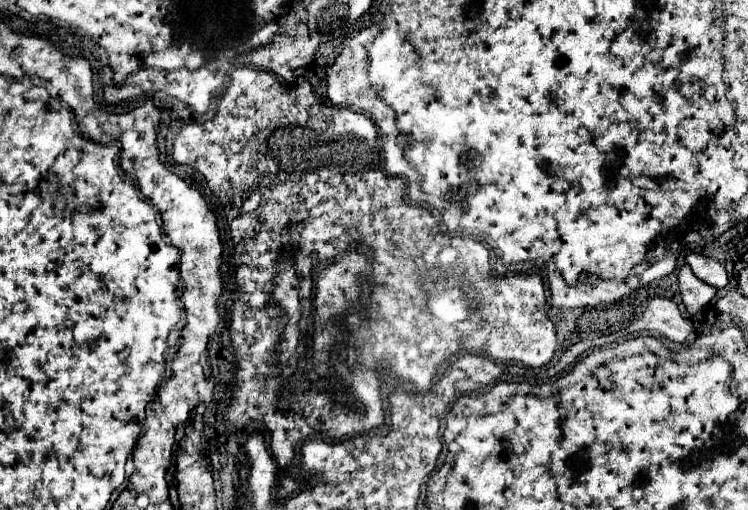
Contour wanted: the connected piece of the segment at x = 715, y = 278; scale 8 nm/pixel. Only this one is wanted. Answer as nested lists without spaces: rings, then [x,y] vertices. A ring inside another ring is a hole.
[[[689,255],[687,257],[687,263],[689,263],[689,267],[693,269],[693,273],[703,283],[709,283],[715,289],[723,289],[729,283],[725,267],[719,261],[711,259],[711,257],[705,257],[705,255]]]

